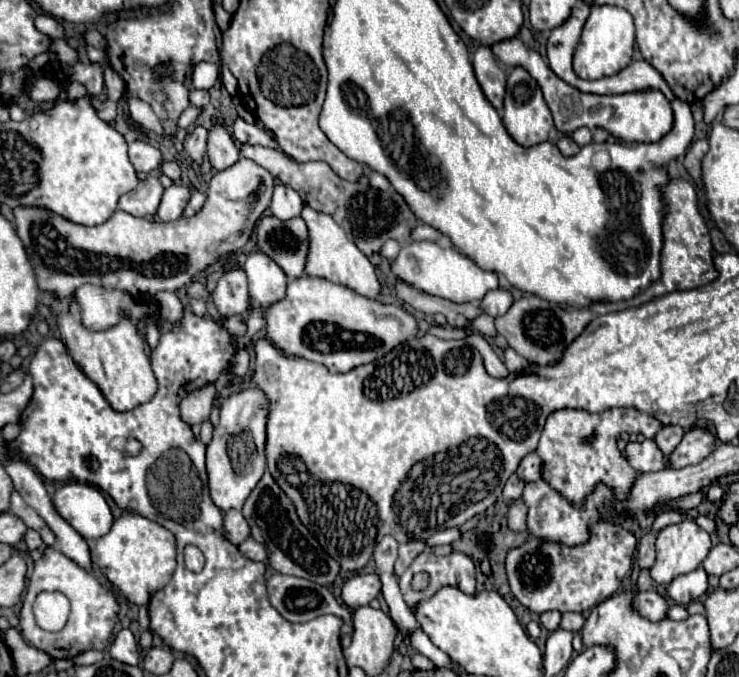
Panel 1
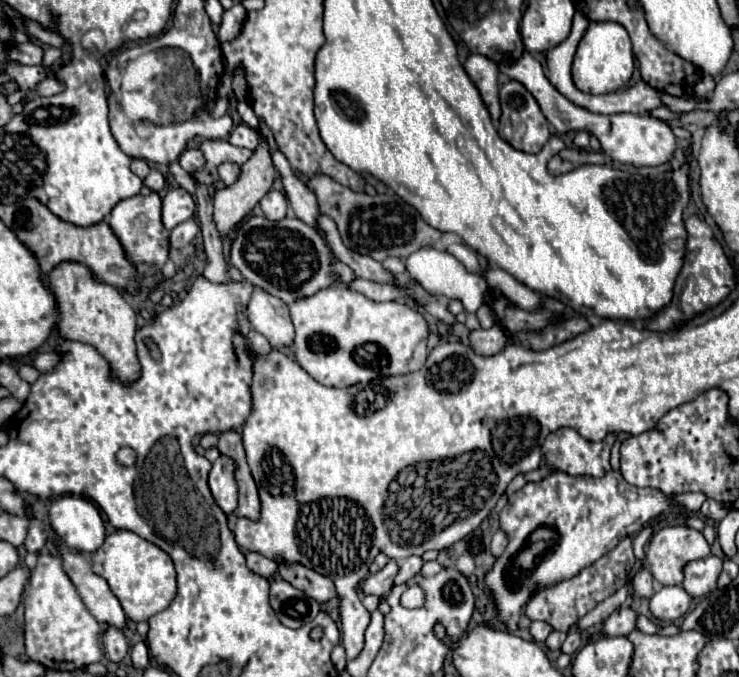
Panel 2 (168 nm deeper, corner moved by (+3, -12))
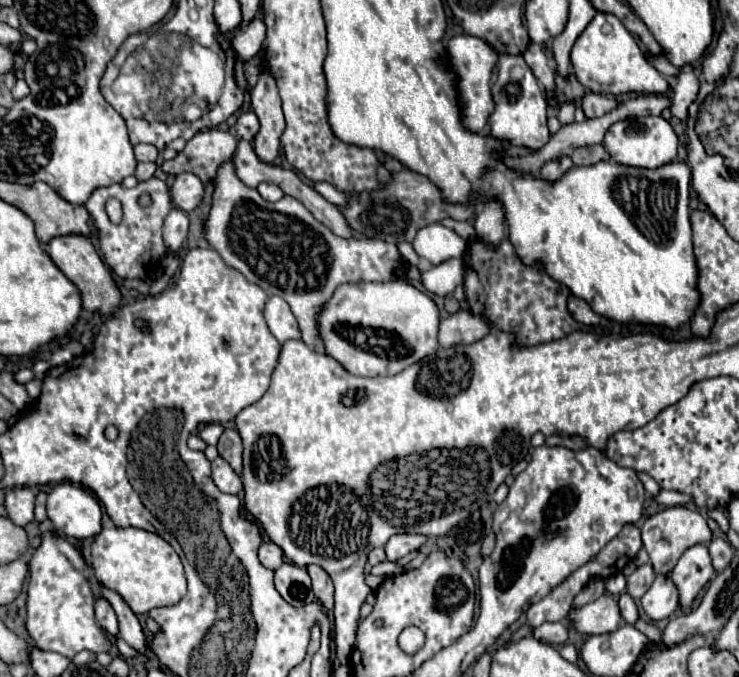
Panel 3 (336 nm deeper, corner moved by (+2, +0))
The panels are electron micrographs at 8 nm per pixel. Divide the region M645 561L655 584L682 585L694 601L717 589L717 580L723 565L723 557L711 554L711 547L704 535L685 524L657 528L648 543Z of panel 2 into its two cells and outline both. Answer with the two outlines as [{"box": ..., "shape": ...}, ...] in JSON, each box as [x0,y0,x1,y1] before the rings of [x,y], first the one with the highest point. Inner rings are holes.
[{"box":[645,524,711,586],"shape":[[[685,524],[657,528],[646,549],[645,563],[654,578],[655,584],[662,586],[682,585],[682,569],[687,562],[711,555],[711,547],[704,535]]]},{"box":[682,554,723,601],"shape":[[[712,554],[706,558],[687,562],[682,569],[682,576],[684,576],[682,588],[694,601],[705,597],[717,589],[722,565],[723,557]]]}]

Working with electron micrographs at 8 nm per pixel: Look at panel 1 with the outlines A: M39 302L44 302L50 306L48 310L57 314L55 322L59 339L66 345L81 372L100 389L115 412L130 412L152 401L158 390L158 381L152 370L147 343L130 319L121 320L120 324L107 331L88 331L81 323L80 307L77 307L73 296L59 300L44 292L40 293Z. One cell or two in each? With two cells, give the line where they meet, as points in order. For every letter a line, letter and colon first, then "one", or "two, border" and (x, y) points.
A: one

